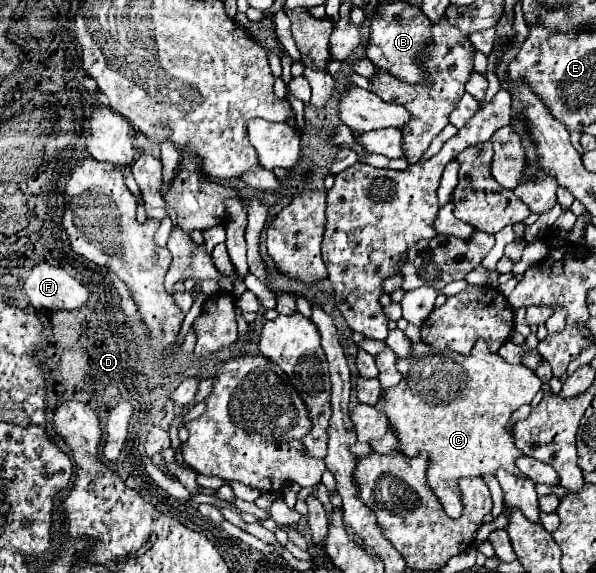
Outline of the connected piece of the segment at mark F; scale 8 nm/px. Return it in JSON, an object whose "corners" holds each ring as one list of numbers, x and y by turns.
{"corners":[[40,263,24,281,24,291,36,311,74,311,88,303,90,291,64,269]]}

